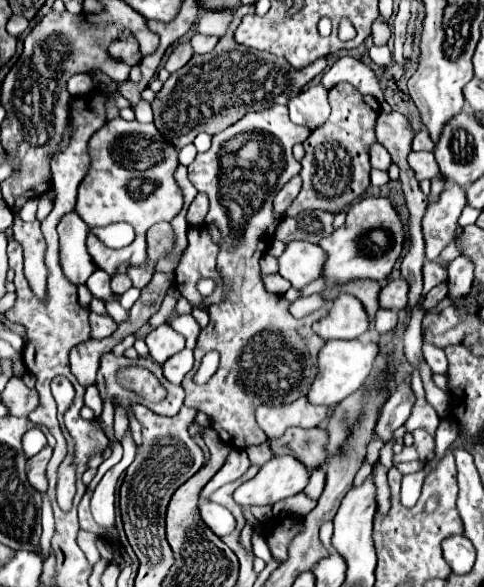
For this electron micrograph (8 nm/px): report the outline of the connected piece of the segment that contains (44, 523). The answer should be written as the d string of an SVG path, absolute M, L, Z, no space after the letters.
M47 497L42 498L41 506L41 526L42 535L40 538L41 556L48 556L51 552L51 539L55 531L55 520L53 511L51 511L51 503Z

